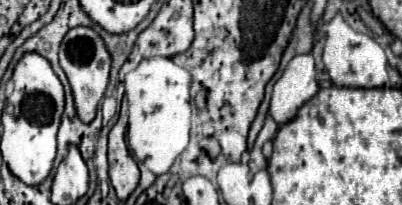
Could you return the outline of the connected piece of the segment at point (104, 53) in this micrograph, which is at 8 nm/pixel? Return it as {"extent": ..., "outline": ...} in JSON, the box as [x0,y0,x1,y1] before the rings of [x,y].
{"extent":[60,27,110,123],"outline":[[[74,27],[66,33],[66,37],[62,39],[60,45],[60,67],[64,69],[72,93],[74,93],[74,103],[76,103],[76,111],[78,117],[84,123],[90,123],[96,115],[96,107],[98,101],[102,99],[106,85],[108,85],[108,77],[110,77],[110,53],[102,41],[102,37],[92,29],[92,27]]]}

